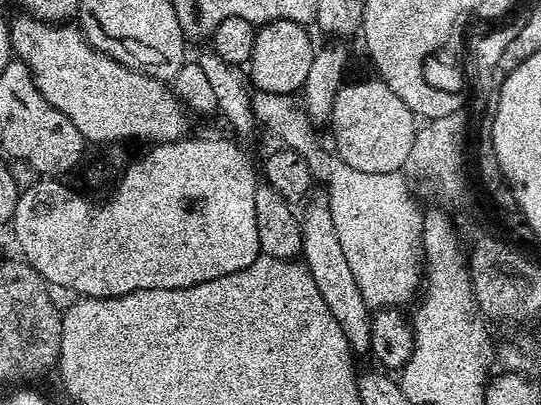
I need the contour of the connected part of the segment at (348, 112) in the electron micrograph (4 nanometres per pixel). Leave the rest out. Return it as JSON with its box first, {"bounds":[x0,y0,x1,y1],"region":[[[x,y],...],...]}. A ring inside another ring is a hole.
{"bounds":[329,80,417,174],"region":[[[382,80],[375,82],[355,82],[352,86],[343,84],[337,92],[333,103],[329,129],[335,137],[334,153],[341,161],[349,164],[349,168],[357,168],[357,172],[377,172],[378,174],[394,174],[402,171],[403,165],[411,158],[411,149],[417,146],[417,116],[409,108],[405,108],[405,100],[390,90]]]}

